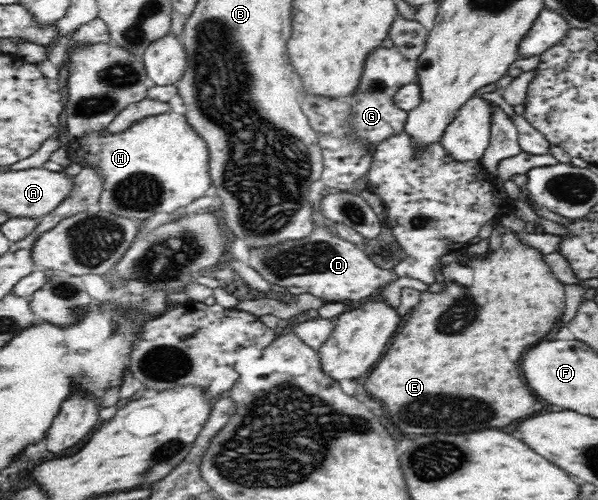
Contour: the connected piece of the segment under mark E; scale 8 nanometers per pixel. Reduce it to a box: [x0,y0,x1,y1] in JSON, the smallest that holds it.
[362,228,566,433]

